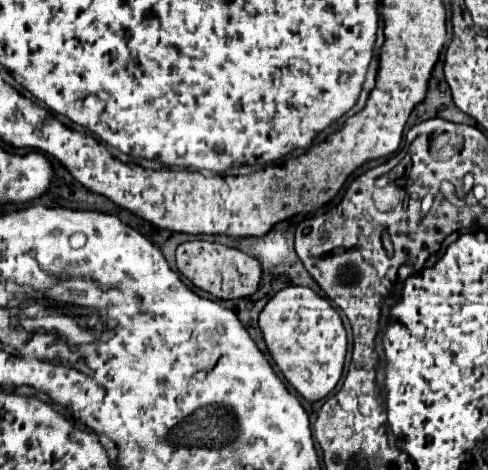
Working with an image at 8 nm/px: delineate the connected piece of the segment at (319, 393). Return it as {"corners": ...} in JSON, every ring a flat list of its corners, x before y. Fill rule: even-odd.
{"corners":[[288,286,264,306,258,324,272,360,302,398,322,400,336,388,344,370,348,338,340,314,326,298,304,286]]}

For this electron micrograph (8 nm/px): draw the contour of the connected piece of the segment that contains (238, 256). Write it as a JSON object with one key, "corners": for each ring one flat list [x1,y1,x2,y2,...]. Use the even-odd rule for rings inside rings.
{"corners":[[192,240,184,242,176,250,176,264,178,270,200,290,220,298,220,300,232,300,232,298,246,298,252,296,262,278,262,264,254,256,248,256,246,252,238,248,228,248,216,242,206,240]]}

